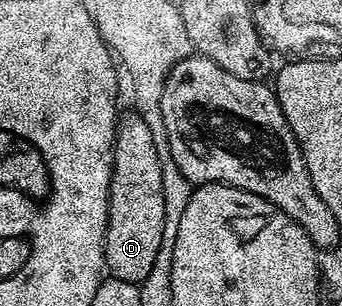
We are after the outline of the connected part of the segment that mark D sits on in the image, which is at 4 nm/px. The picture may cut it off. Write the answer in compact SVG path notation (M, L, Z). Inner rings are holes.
M130 110L130 113L119 115L118 129L114 135L114 173L110 183L110 201L108 202L108 222L106 223L106 262L105 267L109 275L116 279L123 279L124 282L141 285L144 278L152 271L152 262L156 262L156 254L160 254L160 242L164 242L164 178L160 174L160 154L156 154L156 142L152 142L152 130L148 130L148 122L139 116L137 111Z

